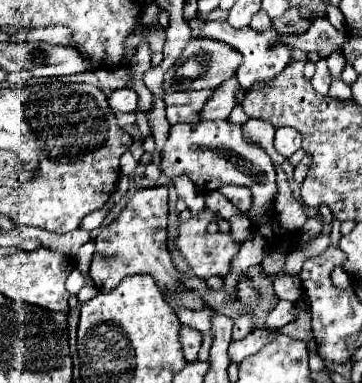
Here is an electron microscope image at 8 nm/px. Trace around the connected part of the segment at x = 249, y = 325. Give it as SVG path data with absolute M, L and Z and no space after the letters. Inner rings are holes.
M241 314L237 320L235 320L235 326L233 326L233 340L241 340L245 338L247 334L251 334L255 330L255 320L251 314Z

